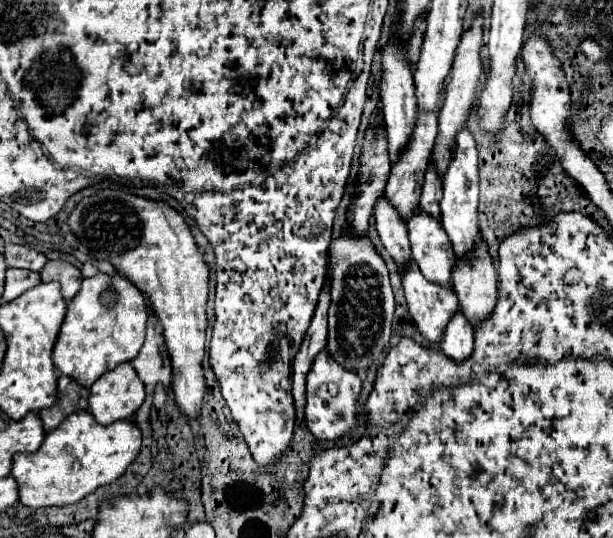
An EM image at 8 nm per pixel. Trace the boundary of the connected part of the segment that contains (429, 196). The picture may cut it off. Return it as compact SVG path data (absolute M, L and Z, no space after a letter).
M431 166L427 168L425 174L425 184L423 184L423 194L421 194L421 210L427 212L433 220L441 220L439 218L439 198L443 196L441 190L441 182L439 178L435 178L435 172L431 170Z

